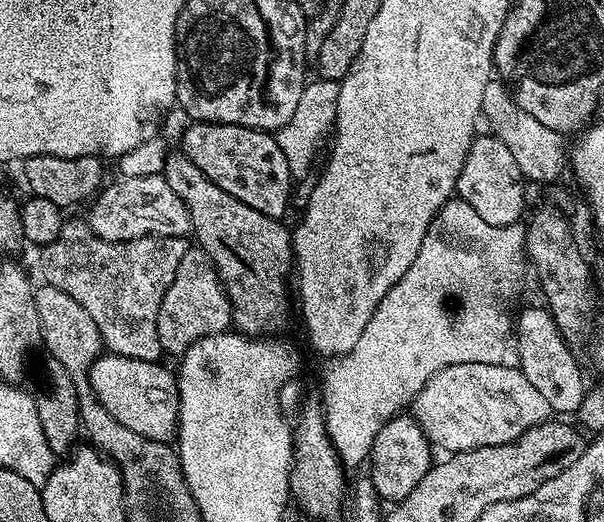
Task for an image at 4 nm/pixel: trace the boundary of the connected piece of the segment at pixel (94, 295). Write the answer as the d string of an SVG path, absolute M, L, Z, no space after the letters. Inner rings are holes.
M67 219L64 220L57 239L42 246L40 253L43 254L39 257L39 265L43 268L42 280L46 284L57 287L57 291L65 291L69 299L77 299L77 303L81 303L81 307L89 311L93 323L97 323L97 331L104 346L110 352L118 357L159 361L164 352L157 335L157 315L161 311L165 291L169 291L169 283L173 283L173 275L177 275L177 267L181 264L181 259L185 259L188 248L187 237L142 237L128 241L106 241L88 227L86 220Z

